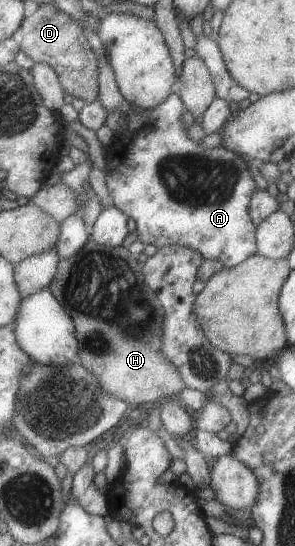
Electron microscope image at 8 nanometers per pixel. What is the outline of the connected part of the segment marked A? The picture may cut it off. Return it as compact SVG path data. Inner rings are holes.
M177 91L165 101L162 105L159 105L156 109L147 110L138 106L134 107L134 112L131 112L127 116L126 126L122 130L115 132L113 143L106 147L107 150L107 163L105 171L108 174L108 187L110 188L111 196L113 197L113 203L118 206L127 216L130 216L138 223L138 238L141 242L146 244L154 244L157 249L165 248L166 246L181 245L197 250L199 254L203 255L206 260L218 260L224 264L225 267L231 268L242 264L245 259L251 257L256 252L256 226L253 224L249 214L249 207L252 196L256 191L256 183L249 173L249 169L246 165L244 157L237 154L233 150L229 150L224 146L218 147L205 147L201 145L202 141L189 141L189 135L187 135L187 127L183 125L181 121L181 115L185 111L185 103L178 95Z

